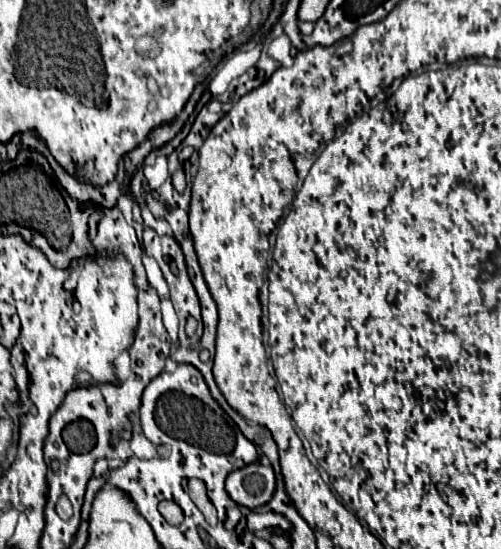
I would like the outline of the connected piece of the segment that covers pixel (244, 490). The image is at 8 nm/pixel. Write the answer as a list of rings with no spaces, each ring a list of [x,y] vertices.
[[[249,463],[241,469],[229,473],[225,481],[225,489],[229,497],[243,507],[255,509],[269,503],[275,491],[275,475],[271,465]]]

